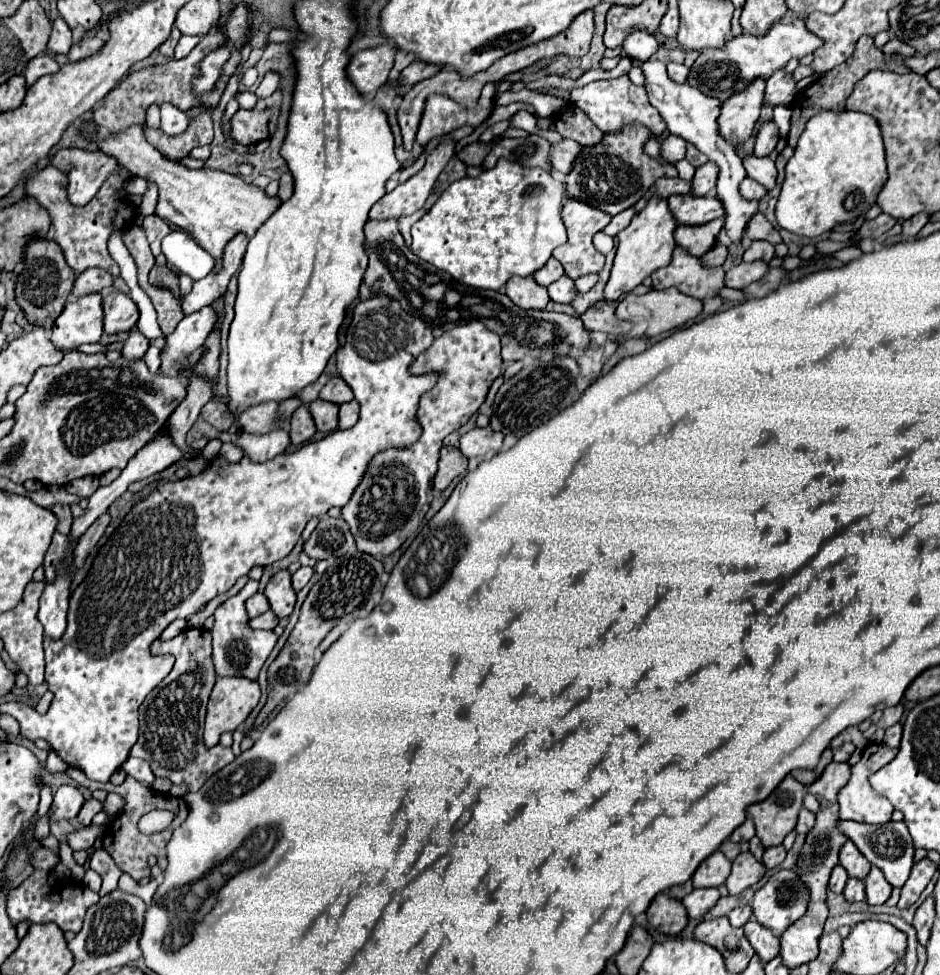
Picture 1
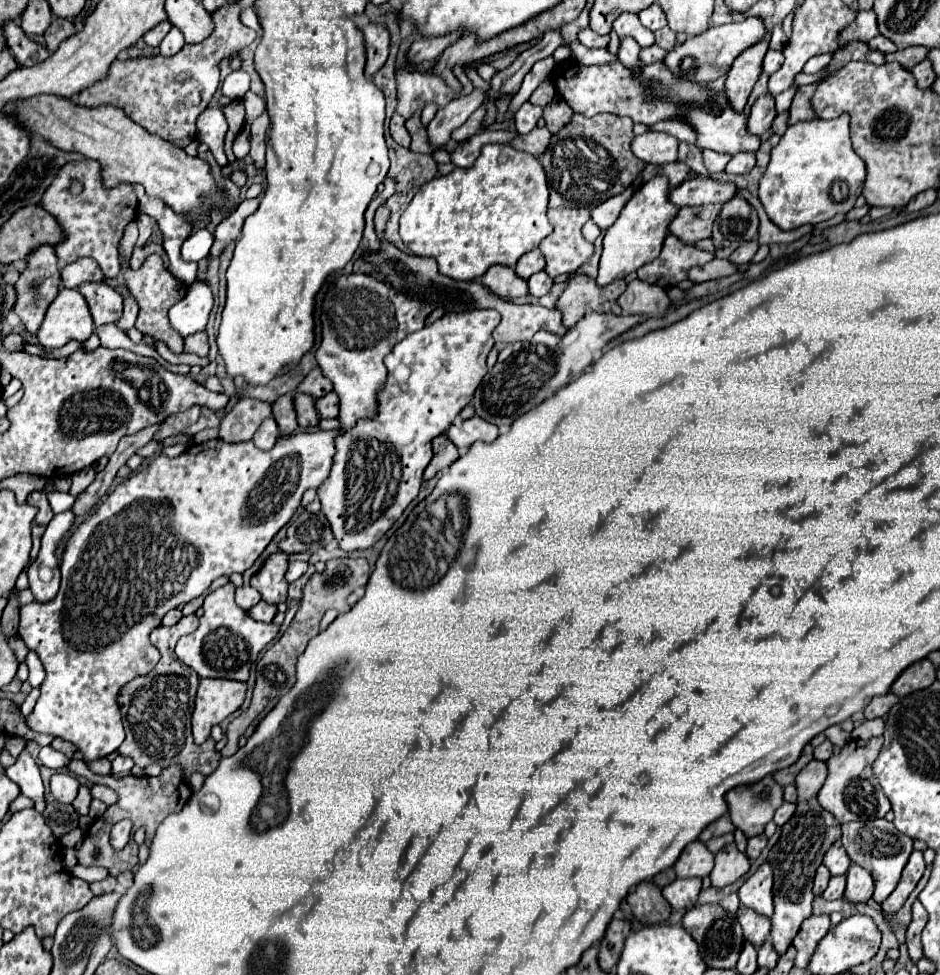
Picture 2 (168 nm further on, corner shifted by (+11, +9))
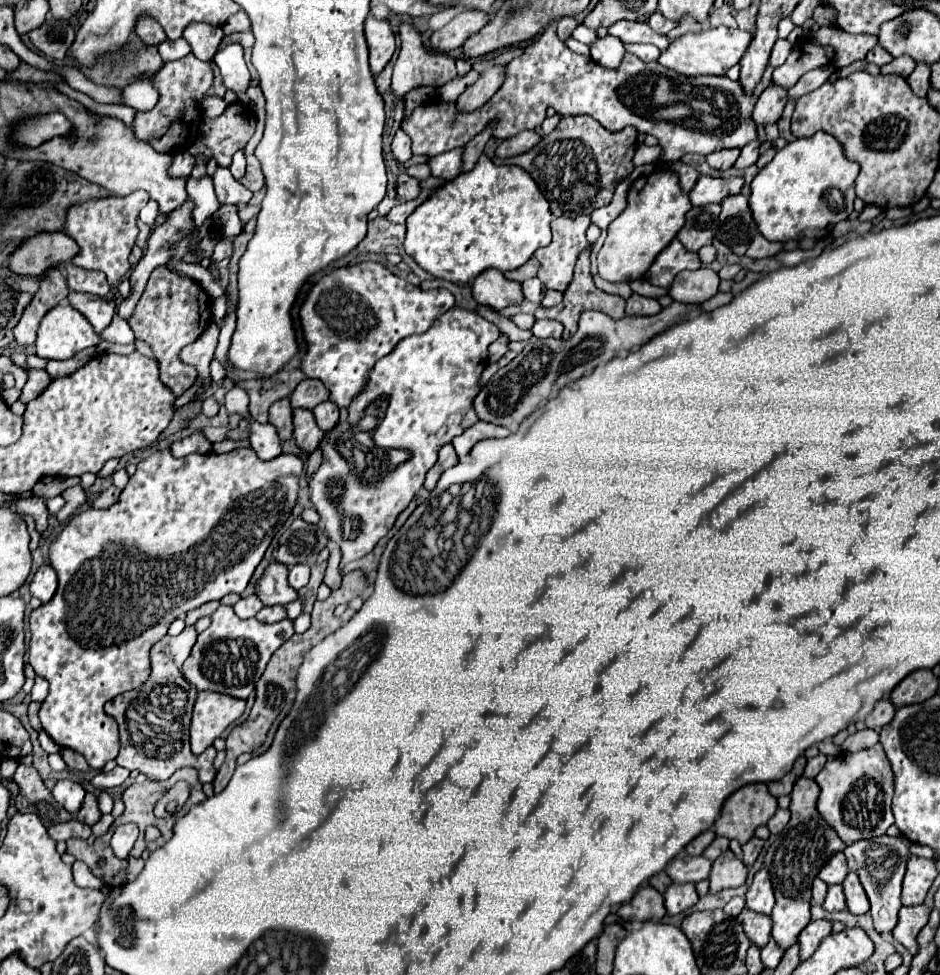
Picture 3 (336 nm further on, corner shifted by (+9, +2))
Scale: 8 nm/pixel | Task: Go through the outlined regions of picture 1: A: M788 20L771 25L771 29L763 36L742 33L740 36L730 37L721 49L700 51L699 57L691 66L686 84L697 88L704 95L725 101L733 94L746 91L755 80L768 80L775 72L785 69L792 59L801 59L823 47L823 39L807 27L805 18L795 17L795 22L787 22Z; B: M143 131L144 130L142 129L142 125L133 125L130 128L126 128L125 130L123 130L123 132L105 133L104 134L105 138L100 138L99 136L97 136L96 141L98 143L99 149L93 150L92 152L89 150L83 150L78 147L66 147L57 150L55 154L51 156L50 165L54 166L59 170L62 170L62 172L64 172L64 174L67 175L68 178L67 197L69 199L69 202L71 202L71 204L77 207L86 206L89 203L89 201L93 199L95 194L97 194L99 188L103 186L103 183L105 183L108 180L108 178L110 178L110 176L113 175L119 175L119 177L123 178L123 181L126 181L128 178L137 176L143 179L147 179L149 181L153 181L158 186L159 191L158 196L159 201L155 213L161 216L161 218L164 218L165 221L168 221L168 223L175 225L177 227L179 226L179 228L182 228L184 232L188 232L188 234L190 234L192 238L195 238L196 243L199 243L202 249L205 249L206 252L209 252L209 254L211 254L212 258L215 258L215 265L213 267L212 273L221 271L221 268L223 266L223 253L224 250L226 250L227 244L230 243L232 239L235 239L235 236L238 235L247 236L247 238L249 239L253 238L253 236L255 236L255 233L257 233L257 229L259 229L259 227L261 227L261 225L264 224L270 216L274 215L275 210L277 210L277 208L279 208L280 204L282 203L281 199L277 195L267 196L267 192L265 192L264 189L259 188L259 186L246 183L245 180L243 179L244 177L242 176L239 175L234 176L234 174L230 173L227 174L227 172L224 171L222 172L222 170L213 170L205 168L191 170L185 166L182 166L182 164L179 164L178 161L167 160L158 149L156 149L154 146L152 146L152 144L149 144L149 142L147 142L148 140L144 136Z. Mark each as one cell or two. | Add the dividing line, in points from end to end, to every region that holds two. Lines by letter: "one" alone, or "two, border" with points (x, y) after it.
A: one
B: two, border (99, 149), (112, 155), (132, 176)

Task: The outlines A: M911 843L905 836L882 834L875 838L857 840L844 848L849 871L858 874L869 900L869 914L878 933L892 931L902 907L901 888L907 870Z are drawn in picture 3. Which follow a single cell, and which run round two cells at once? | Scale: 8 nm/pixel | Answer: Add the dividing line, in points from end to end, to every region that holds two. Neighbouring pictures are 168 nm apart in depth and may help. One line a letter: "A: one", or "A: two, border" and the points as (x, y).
A: one

